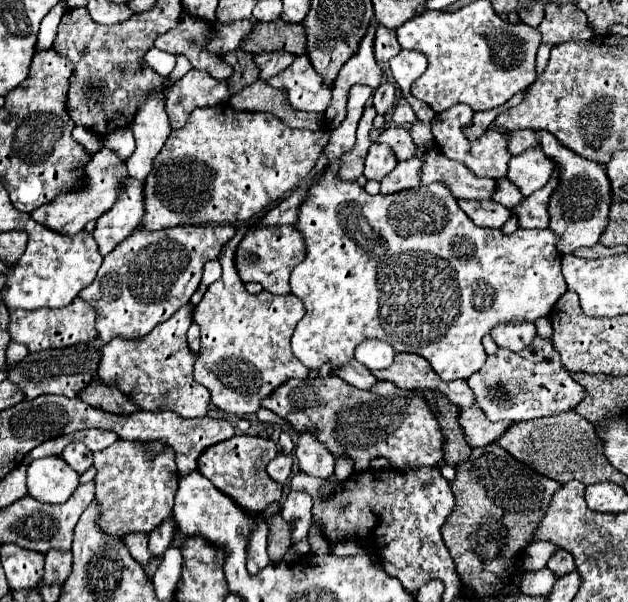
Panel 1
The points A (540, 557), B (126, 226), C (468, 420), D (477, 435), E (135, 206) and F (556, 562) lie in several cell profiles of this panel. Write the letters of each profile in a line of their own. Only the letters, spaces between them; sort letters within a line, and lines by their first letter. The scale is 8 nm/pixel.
A
B E
C D
F

